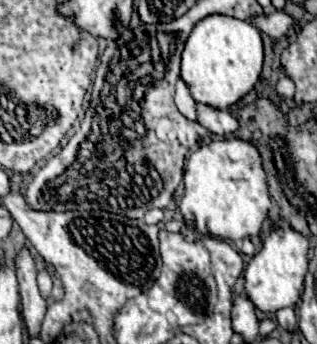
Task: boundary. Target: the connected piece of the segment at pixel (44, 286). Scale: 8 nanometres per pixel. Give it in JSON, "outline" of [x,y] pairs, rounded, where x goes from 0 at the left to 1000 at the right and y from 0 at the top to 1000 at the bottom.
{"outline":[[[136,785],[136,791],[117,797],[117,820],[123,820],[123,849],[129,849],[129,860],[148,872],[148,866],[161,860],[161,802]]]}

